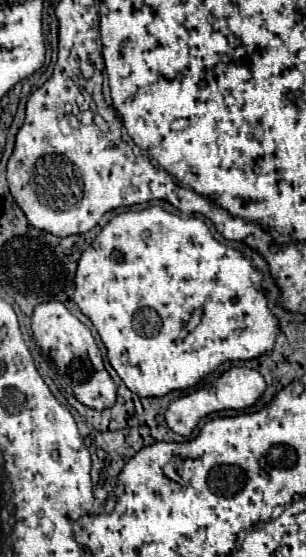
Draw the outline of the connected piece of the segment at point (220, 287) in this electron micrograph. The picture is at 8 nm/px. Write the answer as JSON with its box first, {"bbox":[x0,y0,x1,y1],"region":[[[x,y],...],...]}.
{"bbox":[73,206,279,398],"region":[[[149,206],[149,208],[139,210],[139,212],[117,214],[101,228],[99,236],[91,242],[91,246],[79,258],[79,266],[77,266],[77,274],[75,274],[75,298],[73,300],[79,306],[79,310],[97,328],[103,344],[107,346],[109,362],[115,368],[115,372],[119,374],[119,378],[123,380],[123,384],[141,398],[147,398],[147,396],[161,398],[161,396],[169,394],[171,390],[193,388],[197,382],[201,382],[205,376],[213,374],[227,360],[255,360],[255,358],[273,350],[275,338],[279,334],[279,320],[267,306],[267,296],[265,296],[261,282],[263,282],[263,274],[251,264],[251,260],[245,258],[245,254],[241,250],[235,250],[231,246],[217,242],[201,218],[195,218],[195,216],[181,218],[177,214],[169,214],[161,206]]]}

